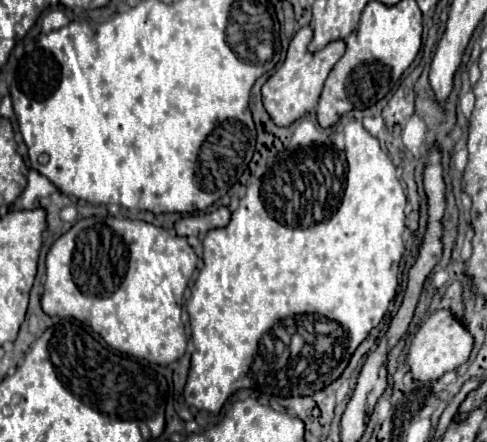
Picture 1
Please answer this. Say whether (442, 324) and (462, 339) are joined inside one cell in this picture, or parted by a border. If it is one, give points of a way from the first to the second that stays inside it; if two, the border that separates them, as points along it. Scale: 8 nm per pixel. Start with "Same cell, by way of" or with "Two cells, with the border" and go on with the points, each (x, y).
Same cell, by way of (453, 332)

